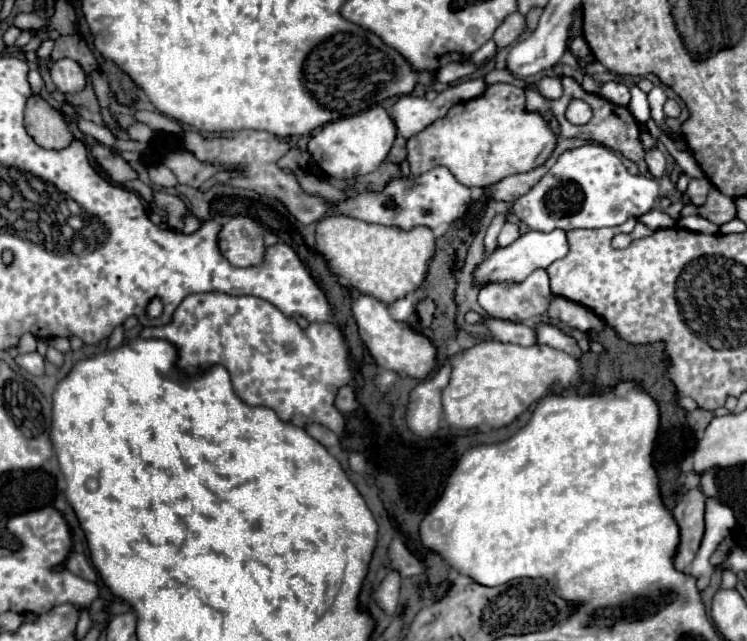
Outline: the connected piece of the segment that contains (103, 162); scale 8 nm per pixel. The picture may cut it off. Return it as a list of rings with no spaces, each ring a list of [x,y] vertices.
[[[105,146],[91,148],[91,154],[99,162],[99,166],[111,176],[113,182],[125,184],[125,182],[137,178],[137,172],[129,166],[129,162],[121,154],[117,154],[117,152],[113,152],[113,150],[105,148]]]

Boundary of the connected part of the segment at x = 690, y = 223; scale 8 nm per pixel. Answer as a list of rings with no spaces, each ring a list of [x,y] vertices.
[[[687,216],[679,220],[681,228],[689,228],[691,232],[701,232],[701,234],[715,234],[719,230],[717,224],[701,218],[701,216]]]

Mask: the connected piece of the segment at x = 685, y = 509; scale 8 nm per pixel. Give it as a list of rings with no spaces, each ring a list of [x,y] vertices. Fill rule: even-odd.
[[[699,488],[689,490],[673,508],[673,518],[679,526],[679,546],[677,552],[673,556],[673,564],[675,570],[683,572],[689,568],[691,560],[695,558],[697,550],[699,550],[699,542],[703,538],[703,512],[705,512],[705,502],[703,502],[703,494]]]

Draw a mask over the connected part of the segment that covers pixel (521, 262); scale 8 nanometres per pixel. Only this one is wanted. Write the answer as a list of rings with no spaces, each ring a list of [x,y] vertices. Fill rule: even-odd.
[[[561,228],[547,232],[547,234],[529,230],[523,236],[519,236],[511,246],[497,248],[489,258],[485,258],[483,264],[475,270],[475,278],[477,278],[477,284],[485,284],[485,282],[493,282],[493,280],[497,280],[497,282],[521,282],[535,268],[547,268],[551,262],[567,256],[567,252],[569,252],[567,232],[563,232]]]

